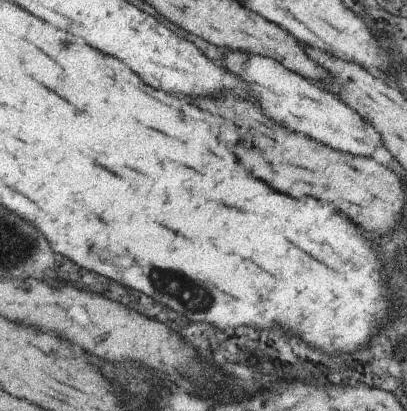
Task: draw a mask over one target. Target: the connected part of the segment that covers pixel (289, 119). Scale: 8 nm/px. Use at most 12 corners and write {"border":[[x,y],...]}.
{"border":[[261,54],[235,55],[267,117],[339,151],[379,133],[325,87]]}

